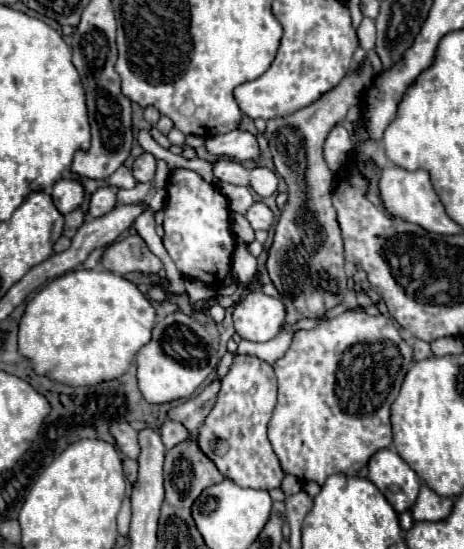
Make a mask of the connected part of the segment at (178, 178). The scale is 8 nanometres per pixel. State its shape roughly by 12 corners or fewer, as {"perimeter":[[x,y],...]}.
{"perimeter":[[173,171],[163,245],[183,277],[219,289],[235,249],[227,197]]}

